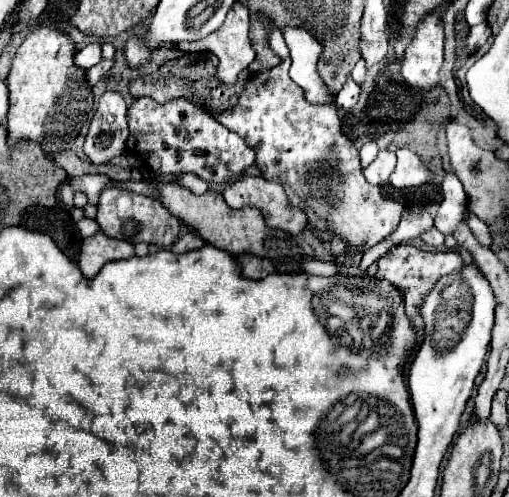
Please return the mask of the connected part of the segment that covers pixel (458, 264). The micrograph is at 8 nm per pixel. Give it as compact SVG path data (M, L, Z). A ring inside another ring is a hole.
M397 244L393 246L385 256L381 256L377 260L377 280L387 280L391 282L403 296L403 302L405 302L405 316L407 320L413 322L413 328L415 328L415 348L421 344L421 334L423 334L423 322L419 320L417 316L417 306L423 298L423 294L441 278L445 276L447 272L459 272L463 270L465 262L463 258L457 254L457 252L451 252L451 250L433 250L433 252L427 252L427 250L421 250L421 248L415 248L415 246L407 246L407 244Z

